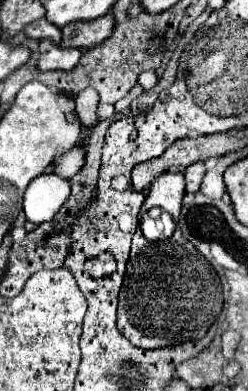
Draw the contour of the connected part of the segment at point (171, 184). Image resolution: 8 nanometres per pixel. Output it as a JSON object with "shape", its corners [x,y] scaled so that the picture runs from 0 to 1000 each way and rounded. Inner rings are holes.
{"shape":[[[669,440],[613,465],[605,491],[573,522],[573,537],[645,527],[702,563],[718,563],[734,506],[742,506],[742,445],[734,440]]]}

